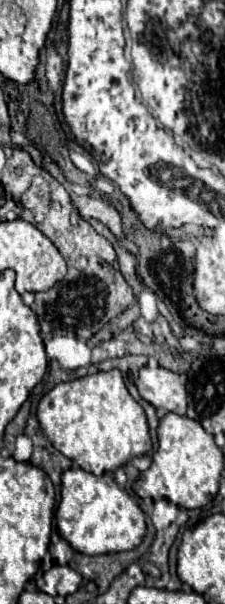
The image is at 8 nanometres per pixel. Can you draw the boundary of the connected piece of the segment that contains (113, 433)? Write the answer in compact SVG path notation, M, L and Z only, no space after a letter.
M118 369L58 383L40 399L38 421L54 449L94 475L112 473L152 449L144 409L128 393Z

